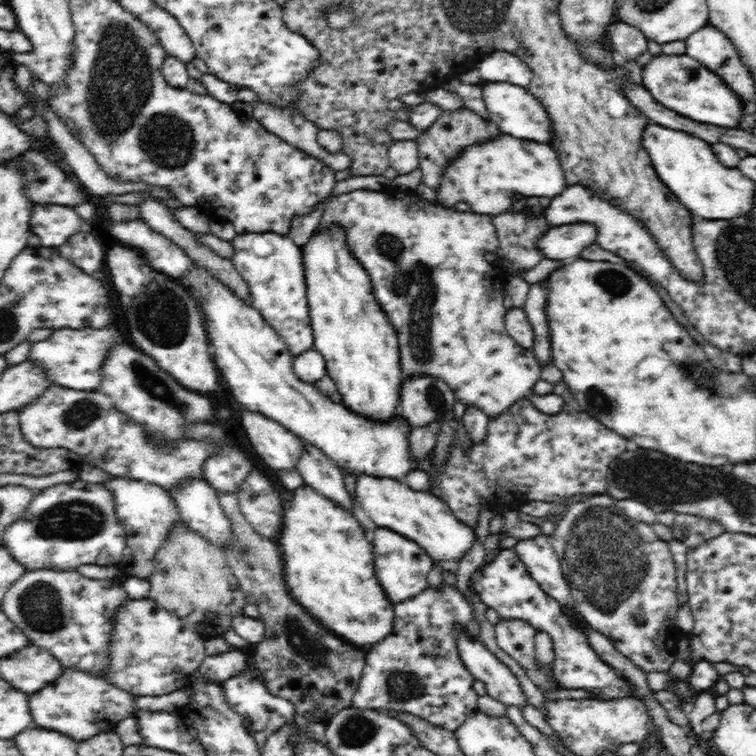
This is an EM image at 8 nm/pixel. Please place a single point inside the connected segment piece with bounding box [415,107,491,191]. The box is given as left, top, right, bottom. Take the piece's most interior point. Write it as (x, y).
(454, 131)

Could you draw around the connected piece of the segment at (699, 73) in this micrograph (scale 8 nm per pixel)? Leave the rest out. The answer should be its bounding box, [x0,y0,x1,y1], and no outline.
[642,55,744,128]

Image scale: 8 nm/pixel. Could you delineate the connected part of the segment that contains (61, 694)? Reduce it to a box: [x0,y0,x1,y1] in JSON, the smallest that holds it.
[32,668,138,742]

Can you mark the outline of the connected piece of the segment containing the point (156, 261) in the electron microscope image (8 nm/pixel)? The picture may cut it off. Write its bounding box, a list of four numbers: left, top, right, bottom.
[109,219,193,282]

